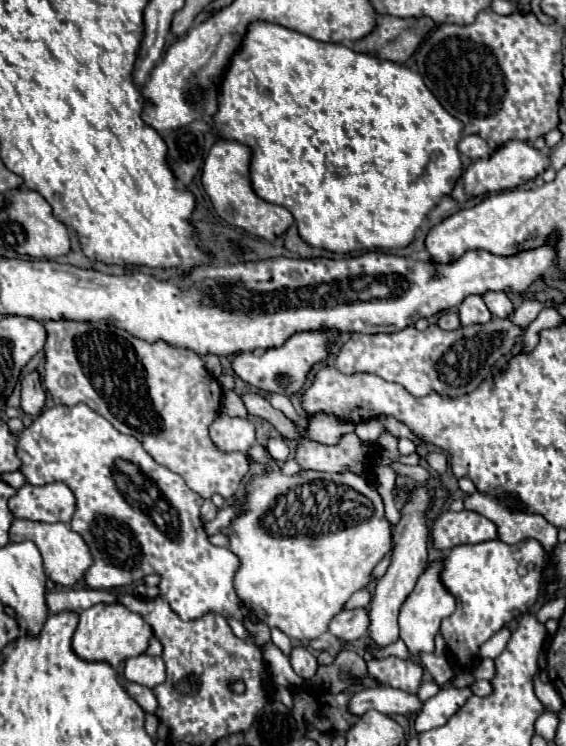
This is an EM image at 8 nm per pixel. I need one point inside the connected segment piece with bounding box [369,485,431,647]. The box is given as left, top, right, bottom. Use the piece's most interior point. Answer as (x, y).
(411, 535)

